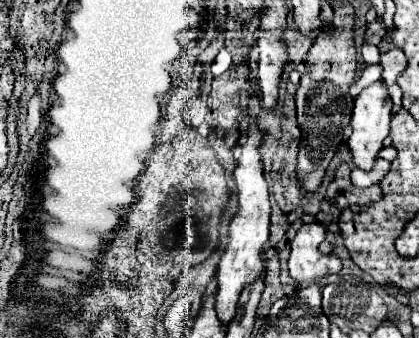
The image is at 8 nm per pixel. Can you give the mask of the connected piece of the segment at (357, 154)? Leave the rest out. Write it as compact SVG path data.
M380 80L368 86L366 90L362 90L362 94L354 100L354 110L352 110L352 120L350 120L352 136L348 138L348 148L352 152L356 168L366 170L366 172L374 168L378 152L382 150L382 140L388 136L388 130L390 130L390 110L392 110L392 102L388 98L386 86Z

